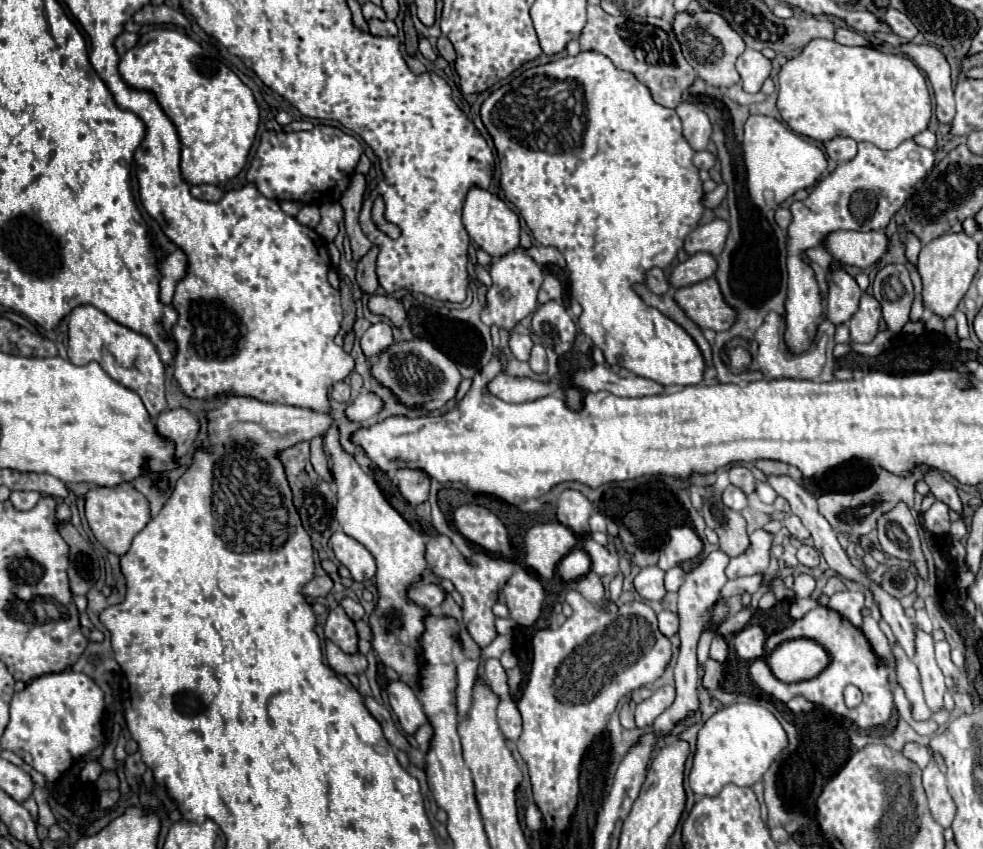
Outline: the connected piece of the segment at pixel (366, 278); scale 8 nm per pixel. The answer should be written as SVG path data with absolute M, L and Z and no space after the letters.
M372 246L370 252L356 264L356 282L366 294L374 294L378 288L378 278L376 278L376 256L378 248Z

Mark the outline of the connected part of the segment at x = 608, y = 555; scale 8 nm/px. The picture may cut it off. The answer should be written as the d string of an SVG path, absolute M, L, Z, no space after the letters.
M586 540L584 550L592 560L592 572L596 572L598 576L618 572L618 554L616 554L616 548L612 542L610 542L610 546L600 546L594 540Z

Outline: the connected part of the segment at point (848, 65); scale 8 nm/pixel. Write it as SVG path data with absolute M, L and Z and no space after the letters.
M812 40L800 56L790 58L778 74L778 110L784 122L800 136L828 142L834 136L848 136L856 142L872 142L882 150L892 150L904 140L928 128L932 106L926 80L918 66L906 56L882 54L870 46L842 46L834 40Z

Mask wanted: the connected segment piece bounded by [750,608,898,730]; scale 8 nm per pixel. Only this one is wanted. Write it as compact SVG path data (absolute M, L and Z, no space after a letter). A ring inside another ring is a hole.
M814 608L814 610L806 612L800 620L796 620L792 626L772 634L764 644L764 650L768 654L774 650L774 638L812 638L830 652L830 664L816 678L786 684L786 682L780 682L772 674L766 660L758 658L750 666L750 676L764 692L768 692L770 696L774 696L776 700L780 700L784 704L796 696L804 696L812 704L820 704L820 706L828 708L830 712L834 712L834 714L838 714L850 722L856 722L856 726L860 726L864 730L872 728L872 726L880 726L880 724L890 720L892 710L894 710L892 694L894 694L894 688L898 684L894 668L890 668L884 658L874 654L864 632L860 628L856 628L846 616L842 616L840 612L836 612L832 608ZM848 684L854 684L862 692L862 704L854 710L848 710L844 704L844 698L842 698L842 692Z

